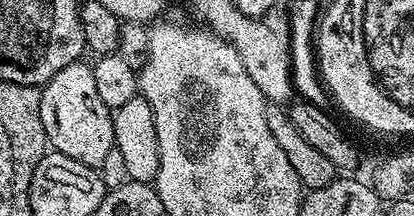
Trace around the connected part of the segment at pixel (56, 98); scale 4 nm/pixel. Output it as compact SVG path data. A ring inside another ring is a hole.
M82 60L74 61L42 86L41 123L45 127L47 144L54 152L77 159L77 163L98 167L105 155L115 148L113 110L101 103L93 84L91 65L83 64Z

